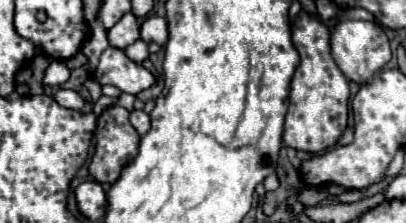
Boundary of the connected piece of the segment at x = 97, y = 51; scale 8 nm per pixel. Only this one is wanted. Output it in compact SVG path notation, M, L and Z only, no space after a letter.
M99 19L95 23L89 23L89 28L89 39L85 41L81 51L89 57L89 75L91 76L99 63L99 55L109 47L109 43L107 43L107 31Z

